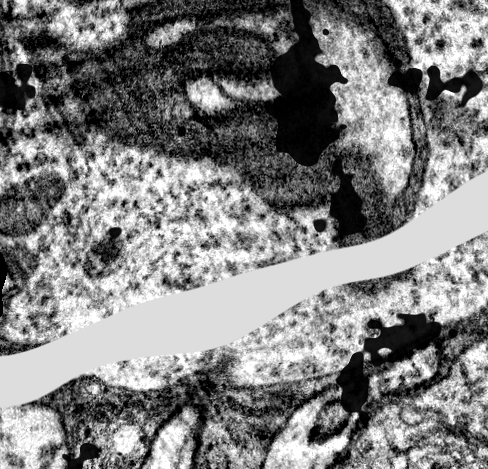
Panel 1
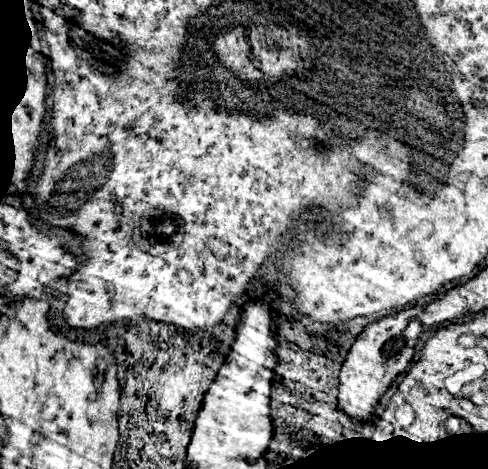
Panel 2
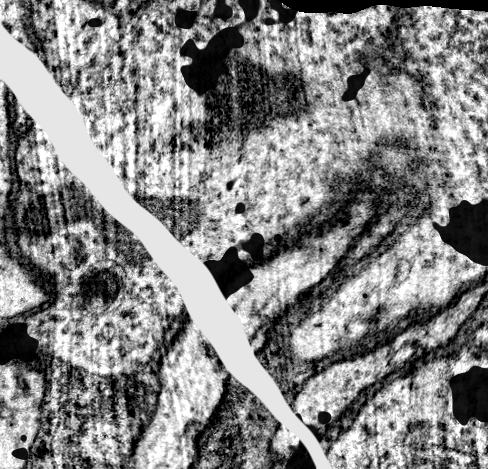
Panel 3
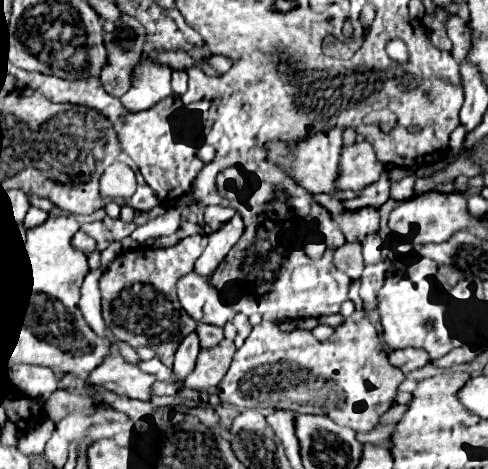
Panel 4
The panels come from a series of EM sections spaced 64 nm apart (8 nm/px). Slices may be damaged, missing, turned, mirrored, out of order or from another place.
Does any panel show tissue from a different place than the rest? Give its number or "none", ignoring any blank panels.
4

